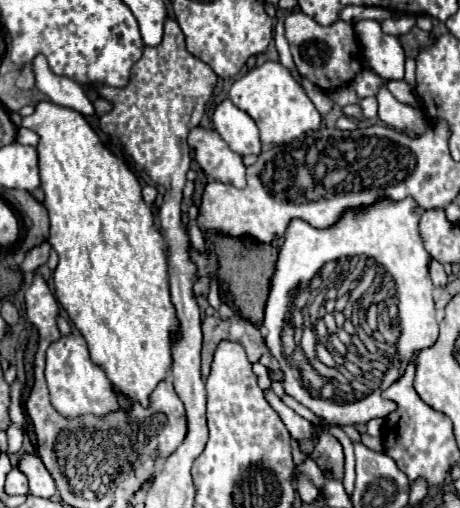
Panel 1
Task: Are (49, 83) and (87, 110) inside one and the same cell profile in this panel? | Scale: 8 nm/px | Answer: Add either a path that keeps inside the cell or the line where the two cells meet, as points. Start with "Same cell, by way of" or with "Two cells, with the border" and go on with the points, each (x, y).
Same cell, by way of (67, 99)

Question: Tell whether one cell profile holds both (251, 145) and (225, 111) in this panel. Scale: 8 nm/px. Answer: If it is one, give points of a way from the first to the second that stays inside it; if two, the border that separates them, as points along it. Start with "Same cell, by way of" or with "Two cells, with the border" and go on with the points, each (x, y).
Same cell, by way of (244, 127)

